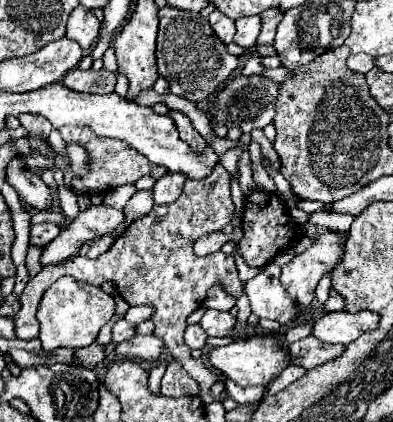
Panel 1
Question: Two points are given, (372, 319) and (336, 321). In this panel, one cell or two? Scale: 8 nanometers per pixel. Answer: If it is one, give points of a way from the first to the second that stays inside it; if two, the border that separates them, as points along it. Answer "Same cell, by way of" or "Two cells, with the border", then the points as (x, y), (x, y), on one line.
Same cell, by way of (354, 320)

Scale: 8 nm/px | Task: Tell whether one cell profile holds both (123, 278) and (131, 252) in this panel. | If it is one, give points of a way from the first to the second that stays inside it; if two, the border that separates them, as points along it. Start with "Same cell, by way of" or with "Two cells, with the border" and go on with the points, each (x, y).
Same cell, by way of (124, 265)

